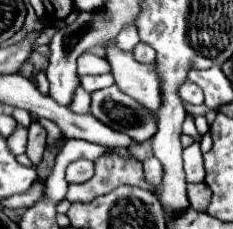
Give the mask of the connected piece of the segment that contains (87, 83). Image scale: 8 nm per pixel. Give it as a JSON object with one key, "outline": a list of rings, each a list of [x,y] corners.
{"outline":[[[86,75],[86,77],[80,77],[82,81],[82,87],[92,93],[94,89],[102,89],[102,87],[108,87],[110,83],[114,83],[112,75]]]}

